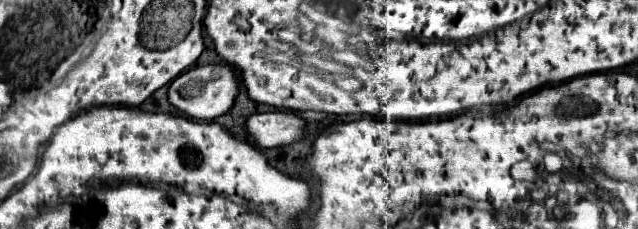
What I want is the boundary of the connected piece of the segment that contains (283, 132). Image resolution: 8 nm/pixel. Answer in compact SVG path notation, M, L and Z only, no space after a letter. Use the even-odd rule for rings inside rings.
M266 112L250 116L244 130L258 148L272 148L300 140L304 132L304 120L292 112Z

